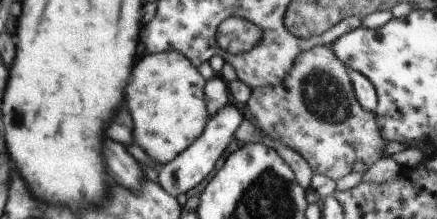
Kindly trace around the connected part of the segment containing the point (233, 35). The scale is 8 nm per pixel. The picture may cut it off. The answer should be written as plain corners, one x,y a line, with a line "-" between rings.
230,17
218,27
216,38
221,49
235,55
258,47
261,35
263,35
263,31
257,25
253,25
245,19

